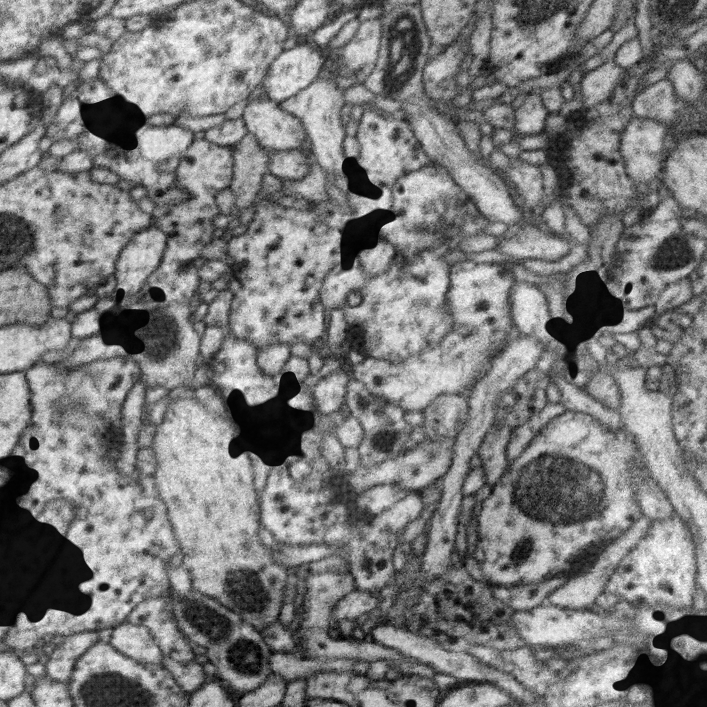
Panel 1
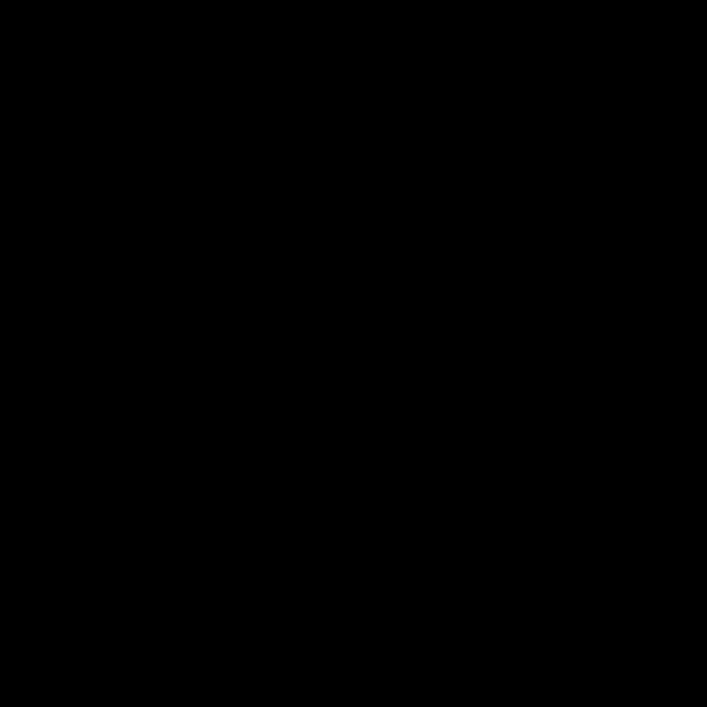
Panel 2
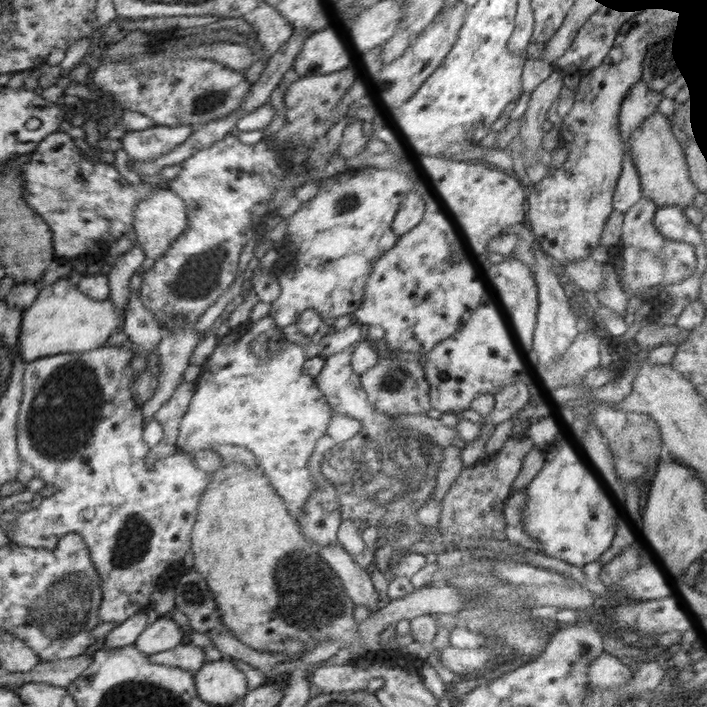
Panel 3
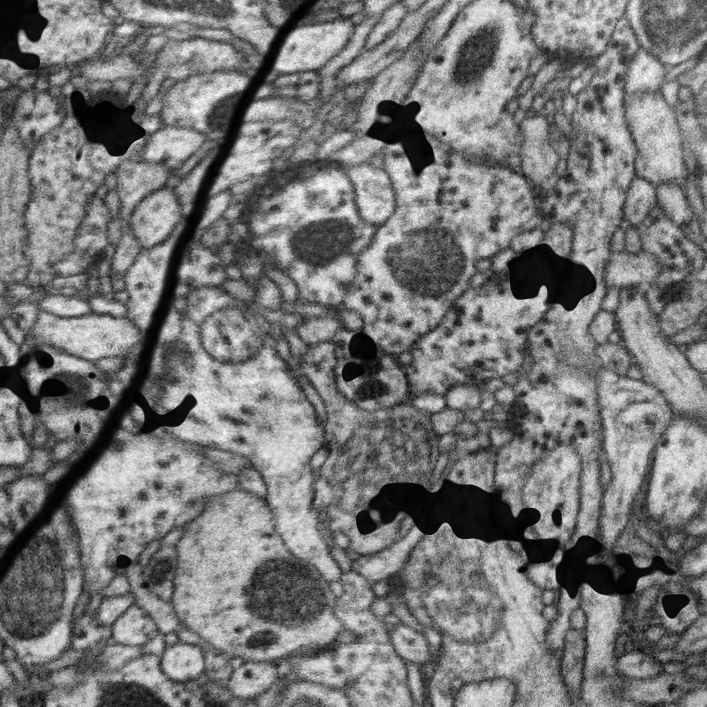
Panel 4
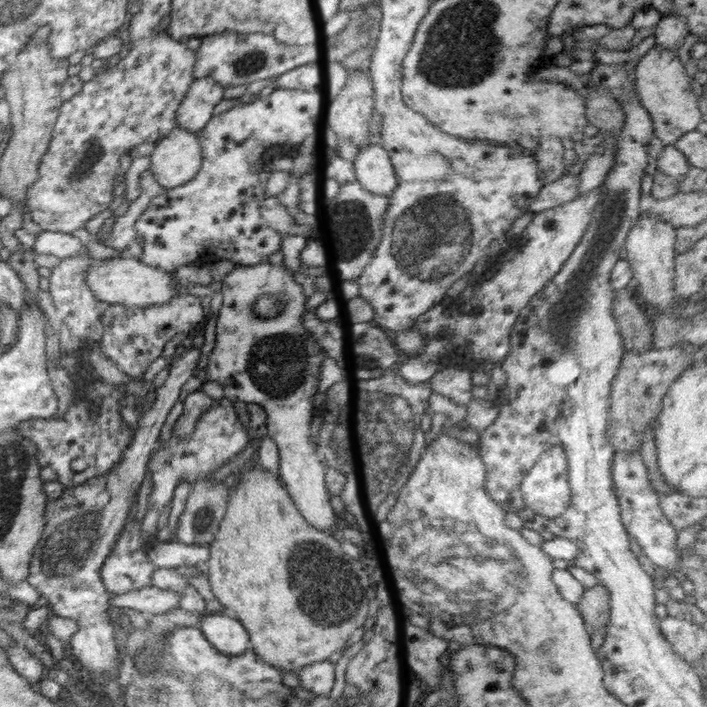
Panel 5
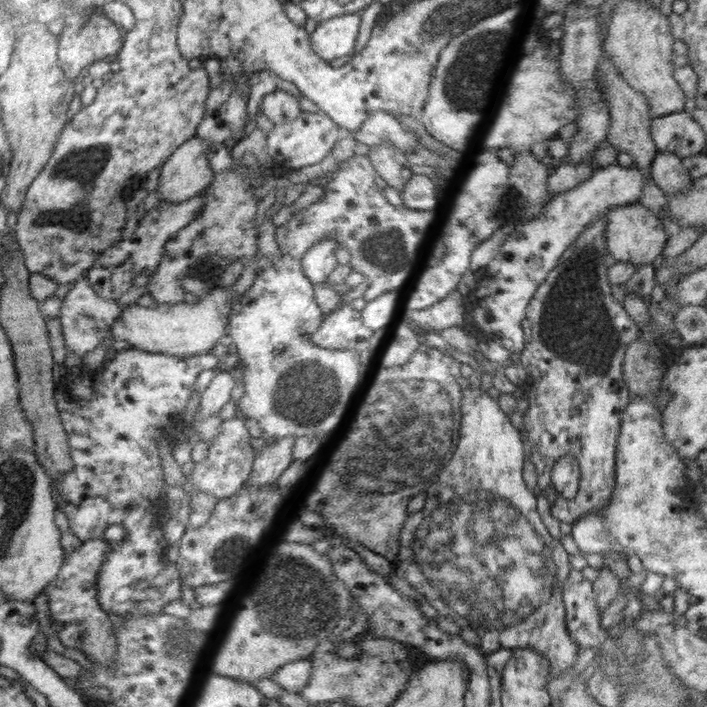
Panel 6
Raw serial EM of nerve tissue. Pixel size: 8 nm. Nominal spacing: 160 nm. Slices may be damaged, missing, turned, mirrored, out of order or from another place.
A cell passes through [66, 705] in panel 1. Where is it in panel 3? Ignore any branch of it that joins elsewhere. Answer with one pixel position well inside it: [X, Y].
[54, 703]

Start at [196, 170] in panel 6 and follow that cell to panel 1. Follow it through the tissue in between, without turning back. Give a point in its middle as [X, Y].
[139, 260]

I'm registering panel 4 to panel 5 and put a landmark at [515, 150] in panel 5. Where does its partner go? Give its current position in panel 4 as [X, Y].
[512, 181]

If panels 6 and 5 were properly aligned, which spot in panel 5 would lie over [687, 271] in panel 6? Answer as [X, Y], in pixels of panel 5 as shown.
[698, 263]

